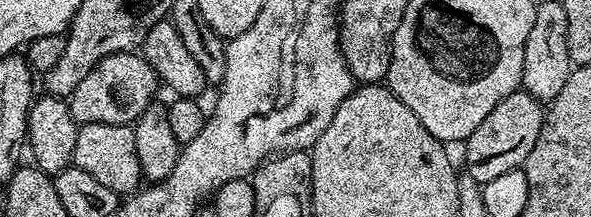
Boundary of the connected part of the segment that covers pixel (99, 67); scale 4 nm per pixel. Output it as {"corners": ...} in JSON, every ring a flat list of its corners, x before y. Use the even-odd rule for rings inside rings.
{"corners":[[126,52,123,54,111,54,99,60,83,80,75,88,75,92,68,95,69,115,79,124,119,124,127,126,137,121,137,117,142,114,154,101,153,93,159,90,157,73,147,64,147,60,140,53]]}

